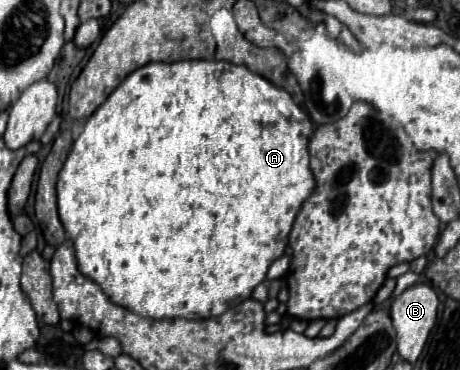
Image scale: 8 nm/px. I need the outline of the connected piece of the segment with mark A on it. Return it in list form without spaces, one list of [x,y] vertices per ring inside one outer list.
[[[176,61],[176,63],[148,63],[140,69],[136,69],[134,73],[130,73],[110,95],[108,99],[86,119],[84,123],[84,129],[80,133],[80,137],[74,141],[72,145],[72,151],[58,175],[58,185],[56,185],[56,193],[58,193],[58,215],[60,215],[60,221],[68,233],[68,237],[72,239],[72,245],[74,245],[74,253],[76,253],[76,263],[78,263],[78,271],[96,281],[102,291],[110,297],[112,303],[120,305],[120,307],[126,307],[130,309],[132,313],[136,315],[142,315],[142,317],[152,317],[152,319],[170,319],[170,317],[184,317],[184,319],[206,319],[206,317],[218,317],[222,315],[226,309],[238,305],[240,301],[248,299],[250,293],[254,291],[256,285],[260,285],[264,279],[266,279],[266,273],[268,273],[268,267],[278,259],[282,257],[284,249],[286,249],[286,243],[288,243],[288,233],[294,225],[294,219],[296,219],[296,213],[300,211],[300,205],[310,197],[310,193],[314,191],[314,177],[312,177],[312,171],[310,171],[310,155],[308,155],[308,141],[312,137],[312,119],[292,101],[292,97],[276,87],[274,83],[270,83],[268,79],[248,71],[244,65],[232,65],[228,61]]]

